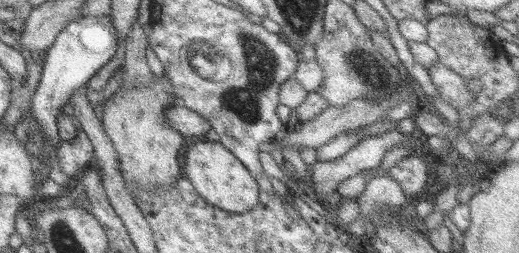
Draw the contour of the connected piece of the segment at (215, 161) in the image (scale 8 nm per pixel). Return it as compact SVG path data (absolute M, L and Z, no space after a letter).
M195 141L187 147L185 153L185 177L209 205L231 214L249 211L258 200L258 186L255 178L243 167L243 164L219 142Z

